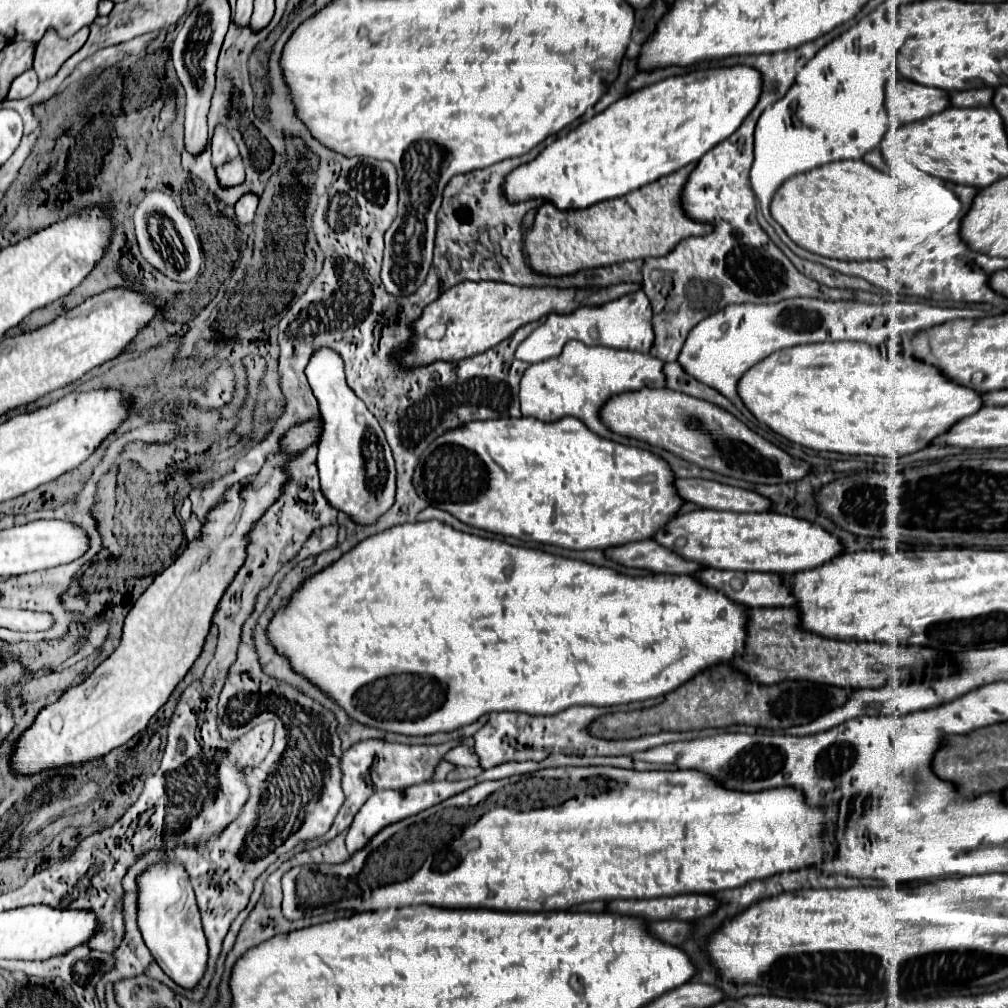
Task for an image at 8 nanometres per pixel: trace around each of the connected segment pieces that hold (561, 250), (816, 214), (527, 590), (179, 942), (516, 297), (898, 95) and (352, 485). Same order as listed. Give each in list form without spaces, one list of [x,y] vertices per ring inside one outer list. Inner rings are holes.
[[[687,164],[675,174],[663,176],[623,198],[603,200],[589,208],[559,210],[557,206],[551,206],[551,202],[541,204],[533,222],[533,230],[525,234],[529,266],[535,272],[561,276],[625,260],[665,256],[681,240],[713,232],[711,224],[695,222],[683,210],[683,188],[695,166],[697,164]],[[627,202],[641,202],[641,206],[629,206]]]
[[[841,160],[789,178],[775,192],[771,202],[771,216],[797,246],[837,260],[881,260],[911,250],[931,234],[945,228],[959,210],[959,198],[943,184],[943,180],[919,172],[917,180],[905,186],[899,178],[885,174],[863,160]]]
[[[429,520],[429,522],[415,522],[415,524],[401,524],[395,528],[389,528],[381,534],[375,534],[363,542],[359,542],[353,550],[349,550],[345,556],[341,556],[335,564],[331,564],[329,568],[325,568],[323,572],[315,574],[313,578],[309,578],[307,582],[303,582],[303,586],[293,594],[291,604],[283,610],[279,610],[275,614],[275,618],[269,624],[269,638],[275,644],[277,652],[287,654],[287,658],[291,658],[291,666],[293,670],[301,672],[303,676],[307,676],[313,684],[317,684],[327,696],[331,696],[341,708],[345,708],[345,712],[351,718],[357,718],[359,722],[363,722],[365,726],[375,726],[387,732],[399,732],[399,734],[409,734],[409,736],[425,736],[425,734],[435,734],[435,732],[451,732],[457,730],[461,726],[473,724],[479,716],[489,714],[489,712],[525,712],[525,714],[557,714],[567,710],[567,706],[619,706],[619,704],[629,704],[629,702],[637,702],[637,700],[649,700],[649,698],[657,698],[657,696],[665,696],[671,690],[683,686],[685,682],[689,682],[691,678],[695,678],[699,672],[729,662],[735,654],[745,650],[745,642],[747,642],[747,610],[745,606],[739,606],[735,602],[731,602],[731,598],[727,598],[725,594],[719,594],[719,590],[711,590],[707,586],[703,586],[703,582],[699,582],[695,576],[671,576],[671,574],[649,574],[649,576],[625,576],[619,574],[613,568],[605,568],[605,566],[595,566],[583,560],[571,560],[571,558],[563,558],[563,556],[553,556],[549,552],[543,552],[539,548],[521,548],[521,546],[511,546],[503,540],[489,540],[489,538],[481,538],[475,534],[467,534],[467,532],[459,532],[453,526],[445,526],[439,520]],[[505,566],[513,566],[511,576],[503,574]]]
[[[161,862],[137,878],[139,882],[139,930],[161,970],[181,988],[193,990],[207,970],[209,948],[201,918],[183,866]]]
[[[459,282],[457,286],[445,290],[433,304],[423,310],[423,316],[413,326],[415,342],[409,352],[401,354],[399,360],[405,366],[431,364],[433,360],[461,360],[475,356],[491,346],[507,340],[517,328],[535,322],[547,314],[571,314],[581,306],[599,306],[625,296],[627,292],[639,290],[641,284],[621,282],[607,288],[553,288],[553,286],[513,286],[503,282]],[[437,322],[447,324],[447,332],[441,340],[429,340],[425,330]]]
[[[893,78],[887,84],[887,102],[895,104],[903,124],[925,120],[933,114],[943,112],[951,104],[949,92],[941,88],[921,86],[905,78]]]
[[[319,348],[311,356],[305,374],[323,418],[317,456],[321,492],[335,510],[345,512],[355,524],[371,526],[395,504],[395,462],[385,434],[363,400],[347,386],[339,354]]]

